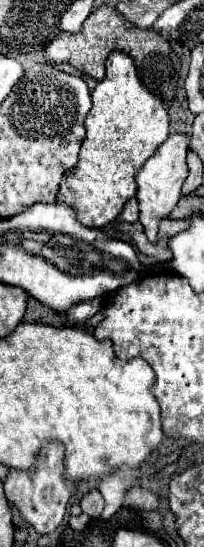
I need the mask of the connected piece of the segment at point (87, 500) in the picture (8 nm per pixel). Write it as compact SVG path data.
M96 487L90 489L88 493L82 495L80 507L82 507L82 513L88 515L90 519L100 517L100 513L102 513L102 509L104 509L104 497L102 497L102 493L100 493Z

